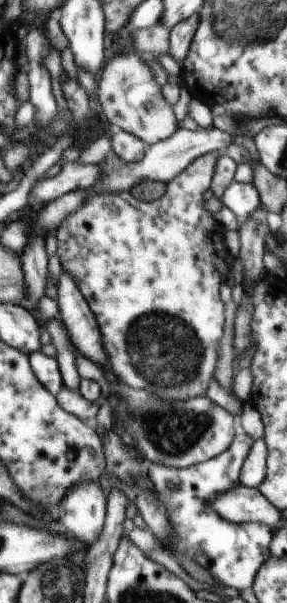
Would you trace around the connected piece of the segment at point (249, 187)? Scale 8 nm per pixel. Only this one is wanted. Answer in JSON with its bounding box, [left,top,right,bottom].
[219,180,261,224]

